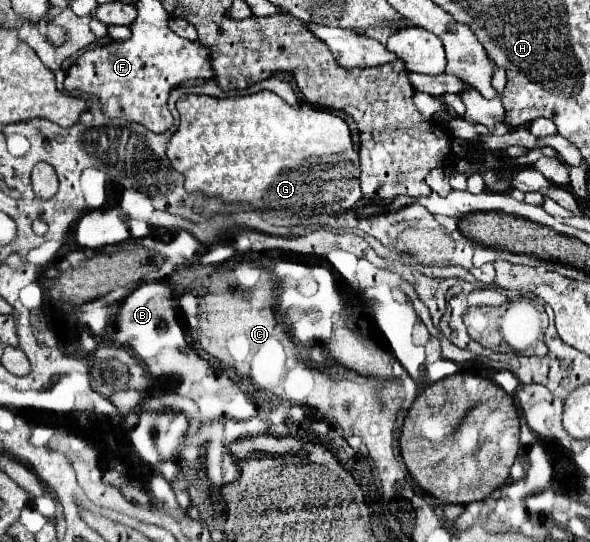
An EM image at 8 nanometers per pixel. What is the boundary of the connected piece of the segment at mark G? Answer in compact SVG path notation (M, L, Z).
M262 90L256 94L248 94L248 96L232 96L232 98L212 98L212 96L204 96L204 94L188 94L182 96L176 102L176 108L180 112L180 126L178 130L172 134L166 154L172 162L172 166L184 174L184 188L186 192L204 192L210 198L220 198L224 202L240 202L240 204L252 204L252 206L262 206L266 210L270 210L270 214L284 218L284 216L314 216L314 214L340 214L346 210L354 208L354 202L358 202L358 198L362 196L360 192L360 162L358 162L358 154L354 152L352 140L350 140L350 130L346 126L346 122L328 112L328 110L318 110L312 108L308 104L302 106L290 106L286 104L280 96L276 96L274 92Z

